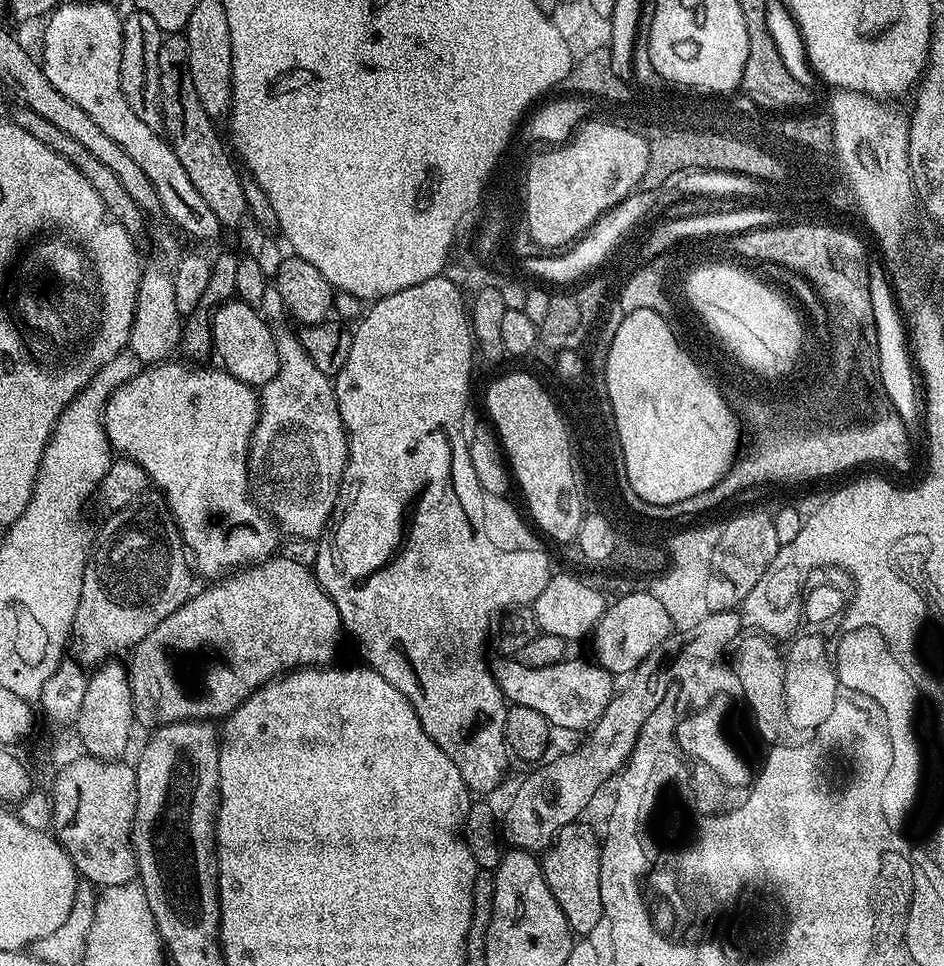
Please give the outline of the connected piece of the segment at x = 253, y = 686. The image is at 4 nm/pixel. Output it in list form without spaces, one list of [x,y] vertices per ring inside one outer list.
[[[277,554],[268,557],[267,560],[253,562],[247,566],[237,567],[235,570],[211,581],[209,588],[193,591],[188,600],[170,618],[158,622],[142,642],[131,649],[132,664],[127,665],[128,681],[132,691],[132,714],[137,725],[145,724],[148,730],[155,730],[164,724],[173,724],[182,720],[206,720],[215,721],[215,716],[227,718],[232,715],[239,704],[246,702],[250,694],[254,694],[264,687],[269,680],[297,668],[310,668],[313,666],[328,666],[333,663],[336,651],[340,648],[340,636],[342,637],[342,625],[340,622],[340,608],[334,606],[329,589],[315,576],[300,560],[291,560],[288,556]]]

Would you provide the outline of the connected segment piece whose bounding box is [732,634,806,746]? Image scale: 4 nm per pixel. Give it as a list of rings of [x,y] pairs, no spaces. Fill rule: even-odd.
[[[766,634],[747,639],[739,644],[738,654],[732,658],[738,690],[750,703],[750,718],[757,732],[767,745],[800,746],[806,742],[803,731],[798,729],[787,716],[784,704],[785,659],[780,654],[777,641]]]

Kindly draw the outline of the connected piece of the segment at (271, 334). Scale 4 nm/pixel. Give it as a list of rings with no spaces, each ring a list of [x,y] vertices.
[[[229,298],[224,305],[217,307],[212,314],[212,347],[215,359],[224,371],[234,378],[251,384],[259,390],[274,374],[278,374],[278,346],[275,331],[269,321],[253,305],[235,298]]]

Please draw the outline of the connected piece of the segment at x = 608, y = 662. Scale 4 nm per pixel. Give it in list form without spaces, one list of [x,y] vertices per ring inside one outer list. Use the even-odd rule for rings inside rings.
[[[626,593],[617,595],[612,601],[605,607],[591,637],[592,648],[596,651],[594,660],[613,674],[631,674],[644,661],[646,654],[650,654],[650,650],[657,648],[667,636],[672,635],[674,625],[670,614],[662,602],[654,598],[654,594]]]

